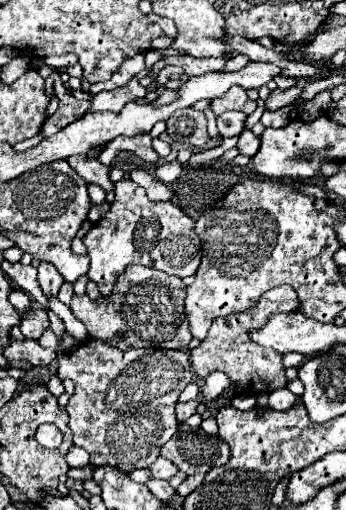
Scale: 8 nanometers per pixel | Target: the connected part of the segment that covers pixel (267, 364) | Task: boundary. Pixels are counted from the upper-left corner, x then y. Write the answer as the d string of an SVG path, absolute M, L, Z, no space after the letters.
M277 286L269 292L265 292L261 296L261 300L245 312L237 312L233 316L225 316L225 318L217 318L213 320L213 326L207 334L207 338L191 350L191 366L193 372L201 378L207 378L211 372L221 370L231 378L231 392L233 394L249 394L249 396L257 396L257 394L269 394L277 388L285 386L285 368L281 364L281 354L261 348L259 344L253 344L249 340L249 330L261 328L261 324L265 324L269 314L277 314L277 312L295 312L299 306L299 298L297 292L289 286Z

